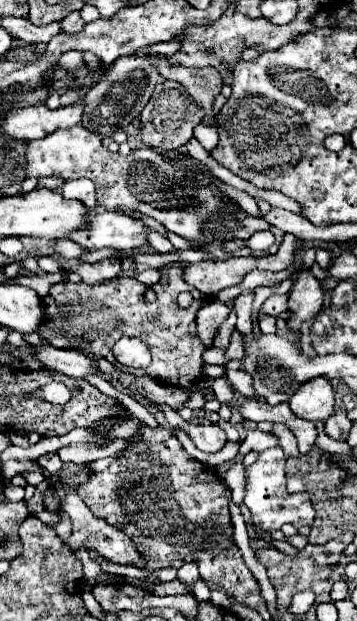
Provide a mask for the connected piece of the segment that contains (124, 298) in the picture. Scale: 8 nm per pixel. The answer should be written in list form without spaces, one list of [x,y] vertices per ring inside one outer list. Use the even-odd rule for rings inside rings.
[[[168,265],[162,281],[152,285],[156,291],[156,301],[150,305],[142,301],[142,291],[144,285],[138,283],[136,279],[112,279],[100,285],[74,285],[70,281],[62,281],[50,287],[50,297],[44,299],[46,311],[50,315],[50,323],[42,327],[40,337],[44,337],[50,345],[58,349],[68,349],[68,327],[86,327],[86,331],[76,333],[76,345],[84,353],[94,359],[114,359],[112,347],[114,341],[120,337],[140,337],[146,345],[150,345],[152,351],[152,361],[145,369],[132,369],[122,366],[113,360],[118,369],[134,373],[136,376],[150,376],[162,385],[172,385],[178,389],[192,389],[194,383],[204,379],[204,359],[202,353],[206,345],[198,335],[190,335],[188,327],[192,321],[196,321],[198,309],[204,305],[204,299],[208,299],[204,293],[198,291],[196,301],[188,309],[180,309],[176,305],[176,295],[178,291],[196,291],[182,279],[182,265]],[[150,333],[150,337],[146,335]]]

